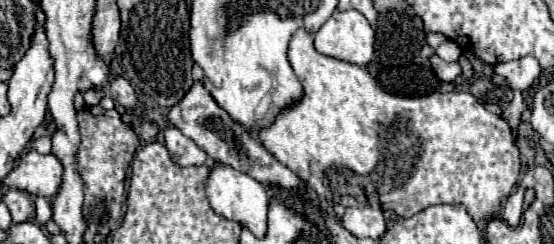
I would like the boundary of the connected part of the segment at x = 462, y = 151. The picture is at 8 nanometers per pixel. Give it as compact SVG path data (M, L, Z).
M298 30L294 36L292 36L292 42L290 42L290 50L288 50L288 58L290 58L290 64L298 76L298 80L302 82L304 86L304 96L298 104L294 104L292 108L288 110L282 110L274 124L266 130L262 130L258 136L260 136L260 142L264 144L264 148L276 156L276 160L280 160L284 166L288 166L294 174L298 174L316 194L320 200L330 200L330 202L340 202L340 204L350 204L350 202L360 202L366 204L366 186L372 184L372 190L376 188L378 192L378 198L380 198L380 204L384 210L394 210L398 216L402 218L410 218L414 214L418 214L420 210L428 208L428 206L434 206L434 204L466 204L468 208L468 214L480 222L488 216L488 220L500 212L502 208L502 200L506 200L510 196L510 192L514 190L514 186L518 184L518 178L520 178L520 152L514 144L514 136L512 136L512 130L508 126L508 122L502 118L502 116L496 116L492 112L488 112L472 94L468 92L448 92L448 94L442 94L442 92L434 92L426 96L418 97L404 97L404 96L392 96L388 92L384 92L378 82L368 74L366 68L362 66L356 66L356 64L348 64L348 62L342 62L342 60L334 60L334 58L328 58L320 52L314 50L314 44L312 44L312 34L306 32L306 30Z

